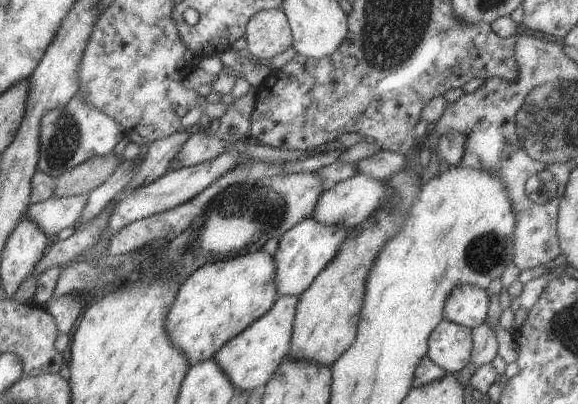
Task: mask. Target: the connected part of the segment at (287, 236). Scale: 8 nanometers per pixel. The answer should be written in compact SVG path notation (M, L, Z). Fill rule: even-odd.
M305 218L285 231L278 238L277 251L273 256L277 296L301 295L322 271L323 267L326 267L326 264L337 255L337 249L341 247L341 243L345 243L345 237L351 231L353 231L353 227L327 225L327 223L319 223L312 218Z

